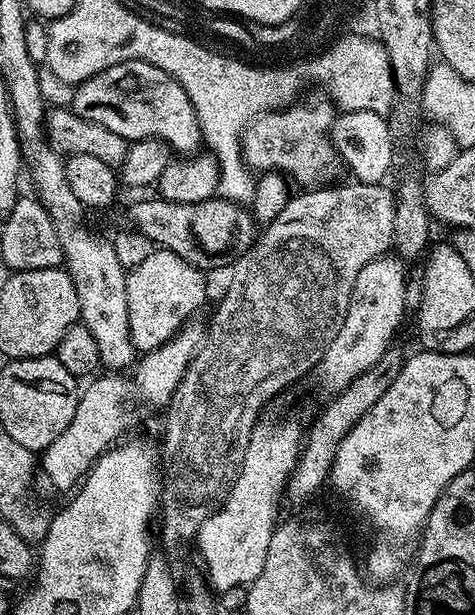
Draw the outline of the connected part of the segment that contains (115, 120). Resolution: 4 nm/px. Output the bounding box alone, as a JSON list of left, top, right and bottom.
[70,60,201,156]

